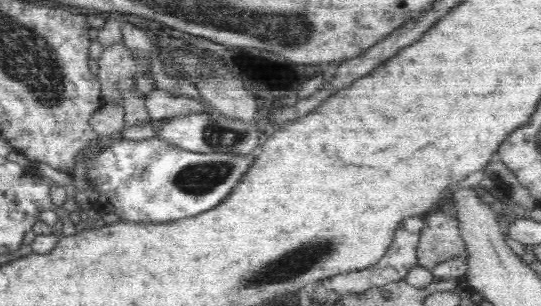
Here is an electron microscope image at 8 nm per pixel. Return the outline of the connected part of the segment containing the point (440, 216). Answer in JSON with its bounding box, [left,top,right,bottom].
[417,209,468,270]

